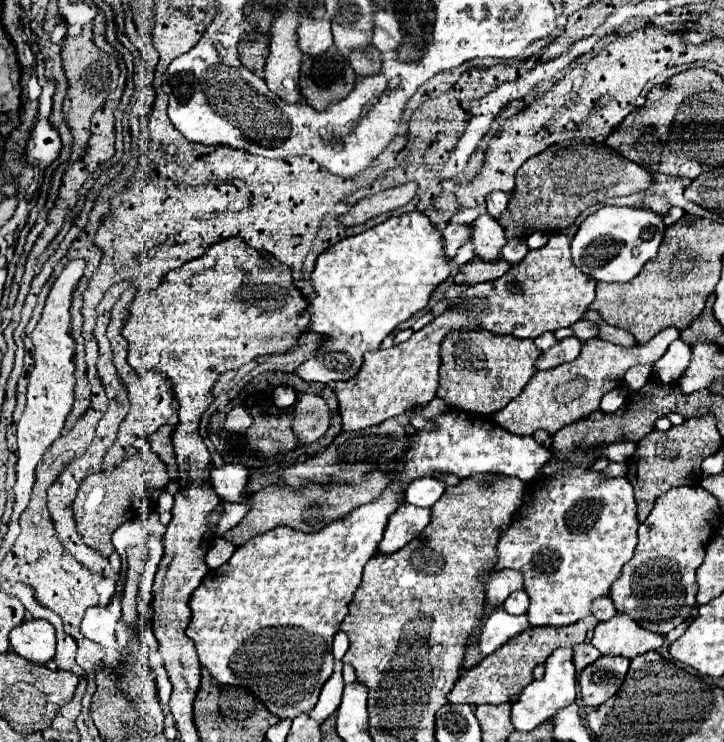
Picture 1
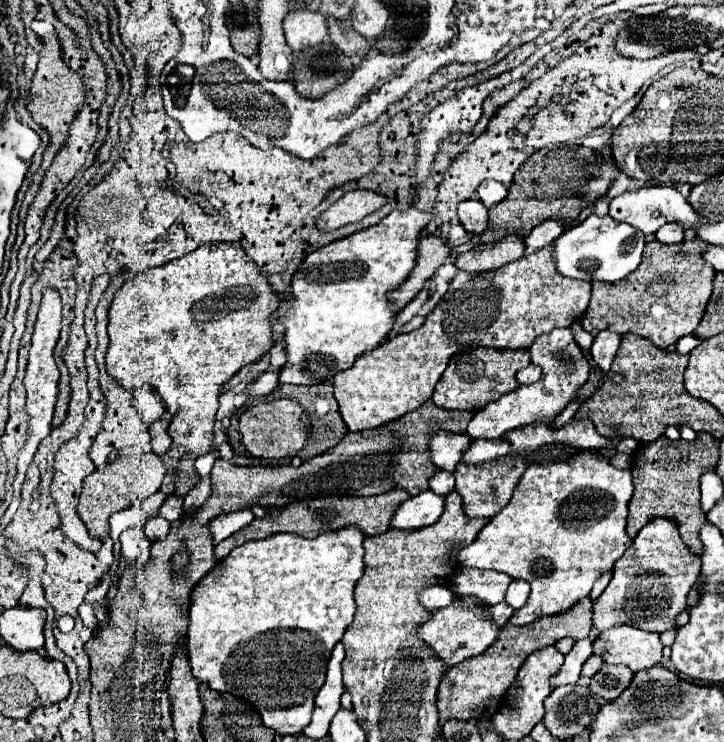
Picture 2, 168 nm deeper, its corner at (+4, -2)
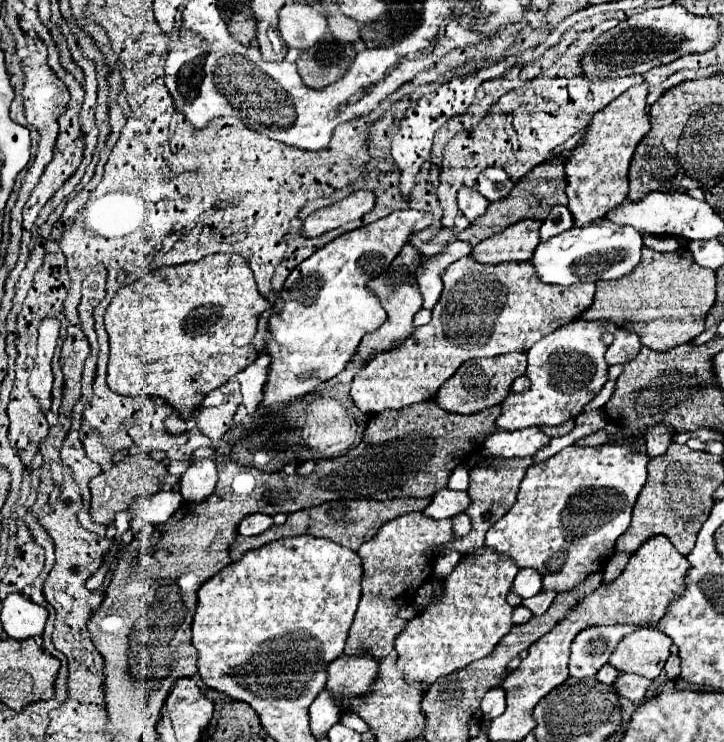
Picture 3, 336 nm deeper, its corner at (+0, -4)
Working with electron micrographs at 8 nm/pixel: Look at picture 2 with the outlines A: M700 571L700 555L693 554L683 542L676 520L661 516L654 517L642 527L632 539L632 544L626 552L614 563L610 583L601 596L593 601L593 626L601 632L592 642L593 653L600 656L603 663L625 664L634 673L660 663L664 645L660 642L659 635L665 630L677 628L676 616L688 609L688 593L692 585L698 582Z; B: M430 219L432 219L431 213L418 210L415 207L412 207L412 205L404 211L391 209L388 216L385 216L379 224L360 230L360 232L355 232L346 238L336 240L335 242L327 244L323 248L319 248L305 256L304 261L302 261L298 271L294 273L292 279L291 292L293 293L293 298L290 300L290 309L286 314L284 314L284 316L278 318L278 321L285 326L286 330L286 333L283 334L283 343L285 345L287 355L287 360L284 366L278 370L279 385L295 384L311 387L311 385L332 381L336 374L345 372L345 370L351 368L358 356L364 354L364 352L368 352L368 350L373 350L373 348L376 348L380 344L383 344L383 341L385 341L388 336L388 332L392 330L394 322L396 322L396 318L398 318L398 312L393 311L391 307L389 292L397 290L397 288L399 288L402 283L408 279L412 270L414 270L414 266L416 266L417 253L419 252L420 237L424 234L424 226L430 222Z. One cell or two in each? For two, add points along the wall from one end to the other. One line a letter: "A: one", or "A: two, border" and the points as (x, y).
A: two, border (601, 632), (616, 624), (624, 623), (645, 631), (656, 631), (659, 634)
B: one

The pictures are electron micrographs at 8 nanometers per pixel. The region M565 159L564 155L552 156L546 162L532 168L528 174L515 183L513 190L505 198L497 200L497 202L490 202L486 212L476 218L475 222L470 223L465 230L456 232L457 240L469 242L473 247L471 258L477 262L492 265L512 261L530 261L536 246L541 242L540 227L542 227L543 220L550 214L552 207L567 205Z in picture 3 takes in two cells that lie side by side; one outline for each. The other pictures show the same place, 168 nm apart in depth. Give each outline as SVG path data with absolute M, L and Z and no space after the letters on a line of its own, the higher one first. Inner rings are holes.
M564 155L552 156L546 162L532 168L528 174L515 183L513 190L505 198L497 202L490 202L486 212L476 218L475 222L470 223L465 230L456 232L456 239L469 242L474 247L483 240L487 240L489 236L506 230L508 226L512 226L523 218L543 221L550 214L552 207L567 205L565 159Z
M523 218L508 226L506 230L472 248L471 258L483 264L530 261L536 246L541 242L540 227L542 220Z

